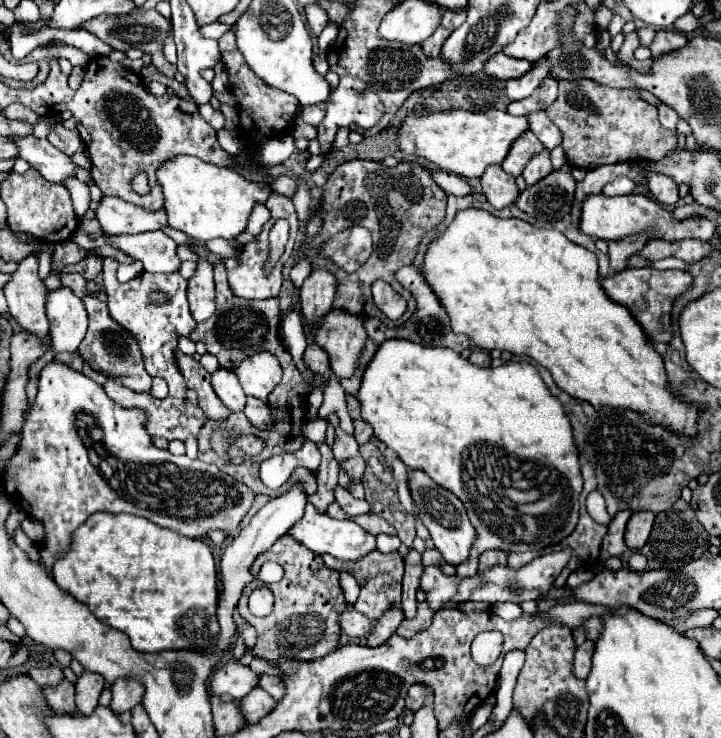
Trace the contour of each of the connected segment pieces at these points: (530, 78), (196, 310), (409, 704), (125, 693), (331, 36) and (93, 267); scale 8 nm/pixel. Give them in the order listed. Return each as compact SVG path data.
M543 57L539 63L535 63L535 69L531 69L531 73L519 77L519 79L513 79L513 81L507 81L507 97L511 101L519 101L523 97L529 97L531 91L547 77L547 59Z
M199 259L197 273L189 279L189 307L197 323L209 319L215 313L215 283L213 283L213 265L207 259Z
M411 685L409 687L409 693L407 693L407 699L405 699L405 707L411 709L411 711L417 711L423 707L423 701L425 701L425 691L423 691L423 685Z
M117 679L111 687L111 693L113 693L111 709L115 713L123 713L131 711L135 705L141 703L145 687L141 685L139 679Z
M327 24L321 35L318 37L319 51L318 55L325 54L330 45L335 41L338 35L338 28L334 24Z
M87 257L87 259L83 259L79 265L63 267L63 269L61 269L61 275L67 275L69 271L77 271L77 273L81 273L87 281L93 281L93 279L101 273L101 263L103 263L103 259L99 259L99 257Z

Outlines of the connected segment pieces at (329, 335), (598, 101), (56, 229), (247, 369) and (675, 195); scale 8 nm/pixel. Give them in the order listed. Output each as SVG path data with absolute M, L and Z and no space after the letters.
M333 309L325 315L323 323L315 327L315 333L315 341L329 353L333 373L339 379L351 377L367 341L363 319Z
M591 79L561 81L559 97L547 107L547 117L563 133L567 163L593 169L619 161L659 161L677 149L677 133L667 131L657 119L657 107L639 97L637 91L609 89Z
M33 167L25 175L17 175L11 171L1 185L1 199L7 205L7 225L11 227L11 231L59 243L67 241L79 227L79 219L75 217L69 191L63 185L45 181L43 175Z
M269 351L251 355L235 369L235 373L245 395L257 397L261 401L267 401L267 395L281 381L281 365L277 363L275 355L269 355Z
M645 173L645 187L653 193L653 197L665 205L675 205L679 201L679 191L677 185L673 183L671 177L667 175L657 175L657 173Z

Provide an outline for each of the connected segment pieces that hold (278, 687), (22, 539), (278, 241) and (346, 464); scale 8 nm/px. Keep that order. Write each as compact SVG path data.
M261 675L259 687L265 689L275 701L281 701L285 697L285 683L279 677L271 677L271 675Z
M17 527L15 529L15 533L13 533L13 539L15 539L15 543L17 543L17 547L19 549L23 549L29 557L33 557L33 561L39 561L39 547L23 533L23 529L21 527Z
M280 219L273 225L271 233L269 233L269 241L271 241L271 261L279 259L289 236L289 225L285 219Z
M355 455L355 457L349 457L341 463L343 471L353 477L353 479L361 479L363 477L363 471L365 471L365 461L361 459L361 455Z

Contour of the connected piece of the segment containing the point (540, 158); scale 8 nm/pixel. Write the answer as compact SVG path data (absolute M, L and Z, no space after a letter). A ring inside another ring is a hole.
M543 149L539 155L535 155L535 157L527 163L527 167L525 167L525 171L523 171L523 179L525 179L527 187L529 187L529 185L537 183L539 179L543 179L545 175L549 175L551 171L553 171L553 169L551 169L549 151Z

